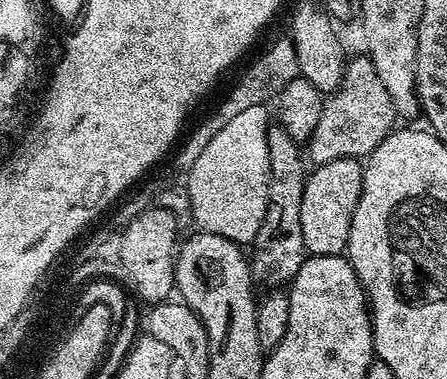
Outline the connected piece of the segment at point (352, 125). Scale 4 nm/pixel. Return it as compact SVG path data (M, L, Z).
M361 55L353 61L351 58L347 62L342 83L327 94L322 119L318 119L318 127L314 127L306 142L307 156L311 160L313 157L316 165L347 157L367 158L378 147L378 143L382 143L382 139L392 132L396 120L396 110L392 108L390 95L372 66L371 57Z

